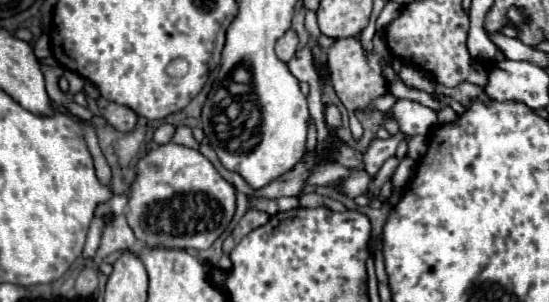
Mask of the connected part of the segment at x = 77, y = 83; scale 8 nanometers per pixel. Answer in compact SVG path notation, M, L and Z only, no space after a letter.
M65 69L64 76L66 77L69 83L69 92L76 94L83 90L85 80L83 77L80 77L78 73Z

